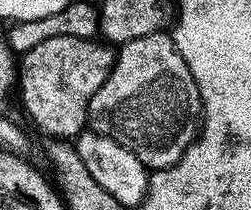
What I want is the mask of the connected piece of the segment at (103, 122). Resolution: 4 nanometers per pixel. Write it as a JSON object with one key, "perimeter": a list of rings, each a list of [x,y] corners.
{"perimeter":[[[163,32],[161,34],[153,34],[152,36],[144,36],[140,40],[129,40],[125,46],[121,47],[121,50],[116,56],[114,71],[108,76],[104,88],[100,88],[100,92],[96,92],[96,96],[92,100],[89,125],[95,134],[101,134],[104,137],[111,138],[112,141],[119,142],[124,148],[131,150],[150,172],[171,170],[171,168],[177,166],[179,160],[194,147],[194,143],[198,141],[204,125],[202,97],[200,96],[200,88],[196,84],[196,80],[184,60],[184,56],[180,56],[174,39],[169,33]]]}

